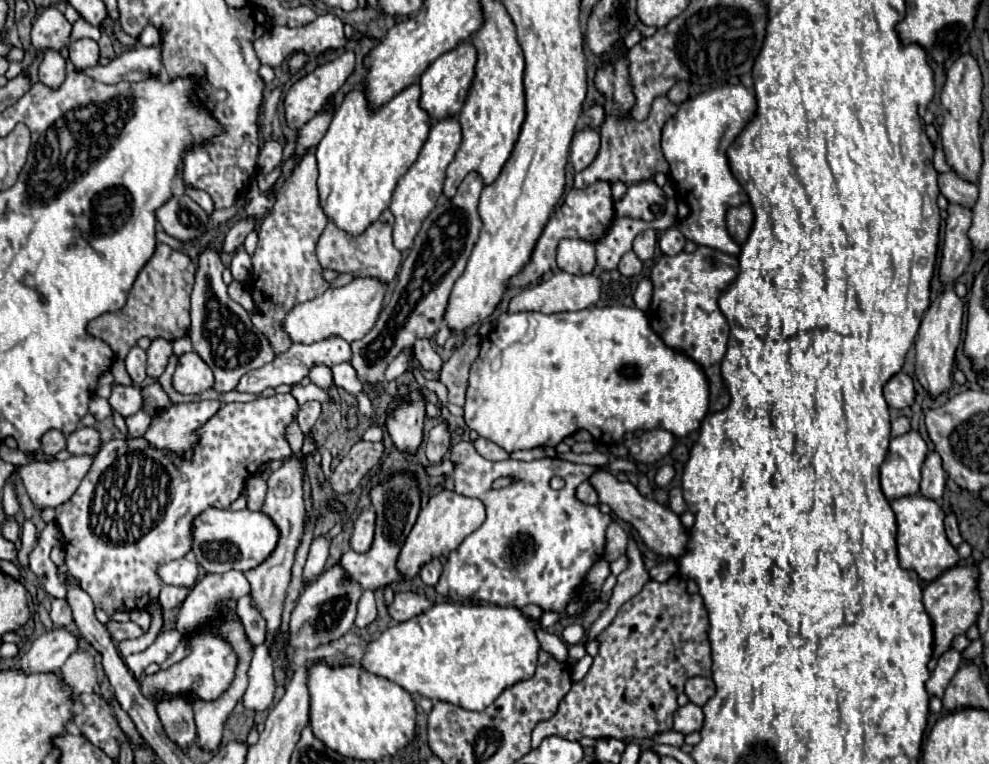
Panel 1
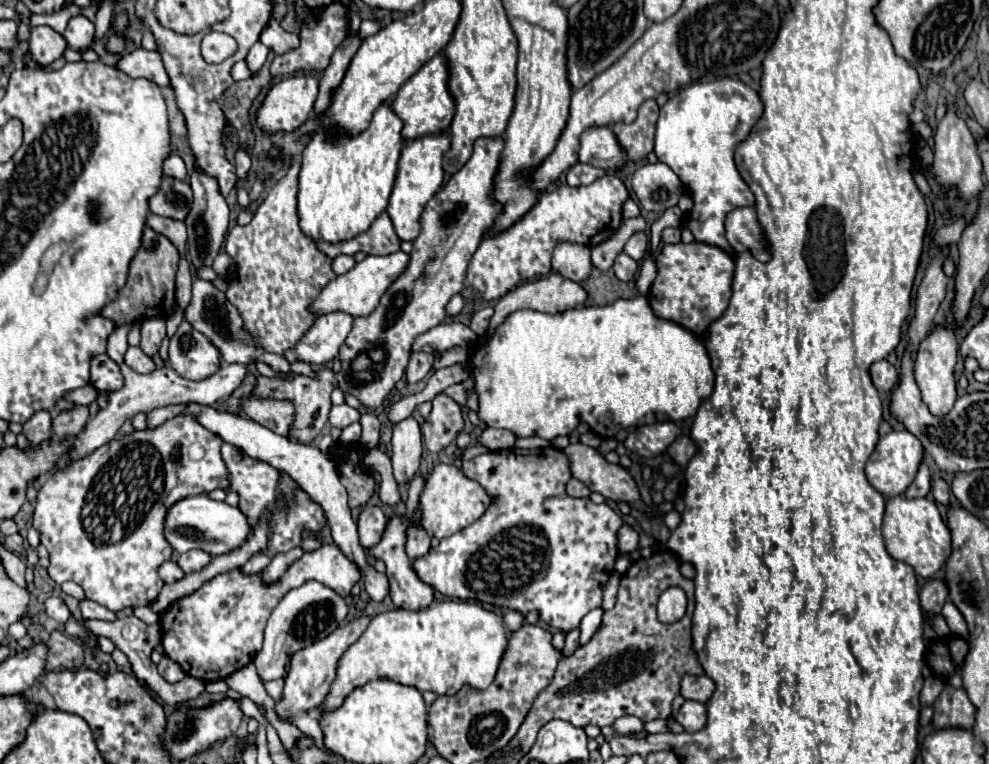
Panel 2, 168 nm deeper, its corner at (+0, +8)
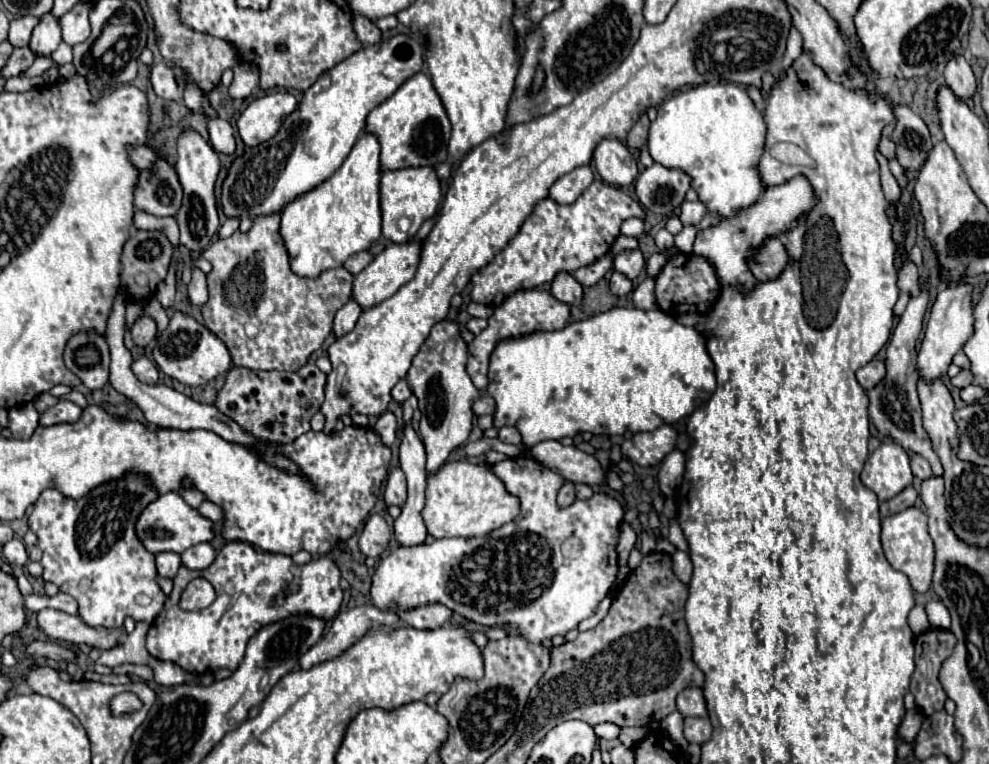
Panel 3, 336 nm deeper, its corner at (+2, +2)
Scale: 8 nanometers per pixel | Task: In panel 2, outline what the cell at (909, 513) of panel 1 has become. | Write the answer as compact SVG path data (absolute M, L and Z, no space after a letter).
M895 496L887 500L883 518L883 538L887 552L905 564L911 564L919 576L925 580L933 578L951 554L951 532L943 522L935 502L927 498L905 498Z

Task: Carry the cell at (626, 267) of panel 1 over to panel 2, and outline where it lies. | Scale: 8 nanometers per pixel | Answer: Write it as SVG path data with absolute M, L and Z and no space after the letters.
M621 252L615 258L613 270L615 270L615 274L617 274L619 280L631 280L635 276L635 272L637 272L637 262L631 256L627 256L625 252Z

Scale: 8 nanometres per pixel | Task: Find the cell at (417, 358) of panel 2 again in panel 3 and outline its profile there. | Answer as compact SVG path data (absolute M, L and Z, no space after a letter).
M399 380L395 386L393 386L393 390L391 390L391 398L395 400L395 402L405 402L407 398L411 396L411 390L409 390L409 386L407 386L407 382L405 380Z

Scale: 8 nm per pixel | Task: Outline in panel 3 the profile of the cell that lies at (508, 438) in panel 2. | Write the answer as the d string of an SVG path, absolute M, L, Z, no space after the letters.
M503 426L503 428L499 430L499 440L507 442L507 444L519 444L519 442L521 442L521 434L519 434L519 430L513 428L513 426Z

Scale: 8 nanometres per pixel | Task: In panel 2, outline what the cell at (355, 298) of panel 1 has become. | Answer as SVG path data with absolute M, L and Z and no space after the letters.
M401 250L395 252L393 256L367 256L363 262L355 264L349 272L337 276L321 290L321 294L309 306L311 314L325 316L325 314L333 314L333 312L345 312L353 318L369 316L377 308L379 298L385 294L385 290L391 286L391 282L405 270L407 262L409 262L409 256Z

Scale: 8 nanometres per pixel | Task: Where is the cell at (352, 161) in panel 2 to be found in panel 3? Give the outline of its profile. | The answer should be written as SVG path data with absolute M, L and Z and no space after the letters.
M363 134L343 166L329 180L283 208L281 238L289 254L291 270L297 276L317 278L325 270L343 266L349 256L377 242L381 236L379 176L379 142L371 134Z

